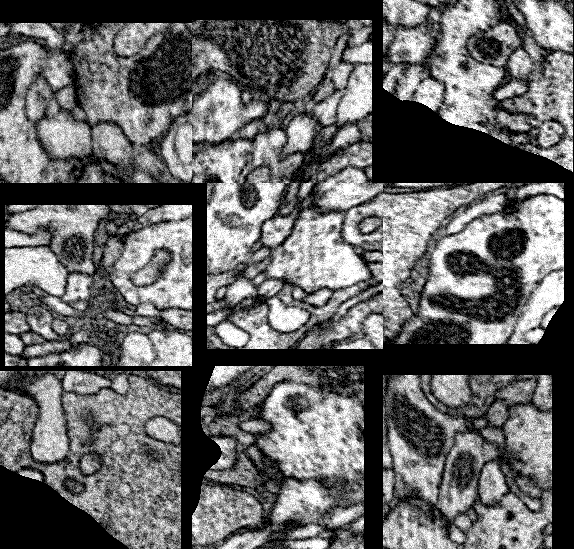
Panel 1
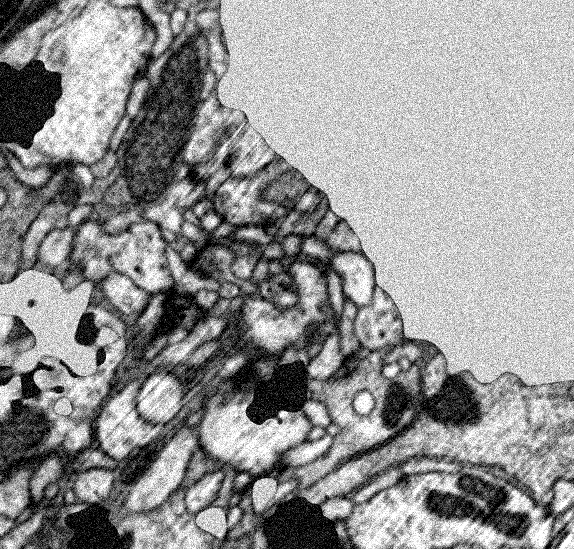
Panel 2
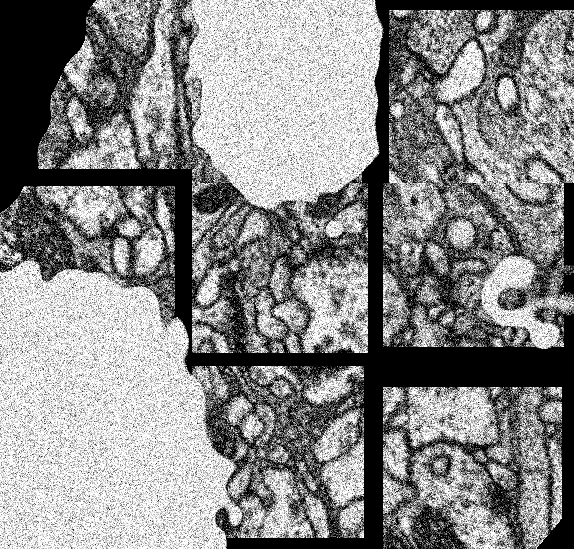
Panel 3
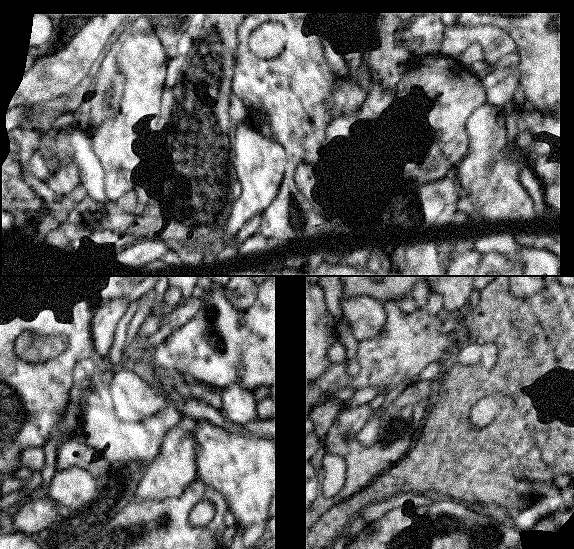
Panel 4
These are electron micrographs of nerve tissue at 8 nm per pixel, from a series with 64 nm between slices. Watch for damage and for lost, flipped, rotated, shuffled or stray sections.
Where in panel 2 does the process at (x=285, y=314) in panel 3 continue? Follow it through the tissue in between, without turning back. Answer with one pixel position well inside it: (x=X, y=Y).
(x=280, y=293)

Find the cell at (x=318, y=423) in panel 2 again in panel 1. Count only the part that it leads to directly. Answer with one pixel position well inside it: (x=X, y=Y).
(x=270, y=288)

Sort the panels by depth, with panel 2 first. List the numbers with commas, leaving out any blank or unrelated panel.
2, 4, 1, 3

